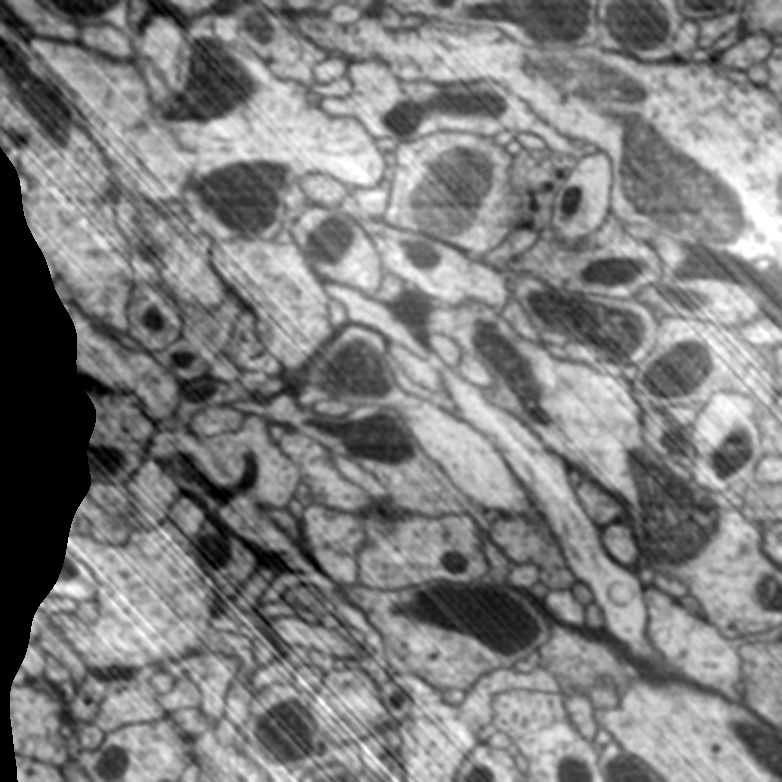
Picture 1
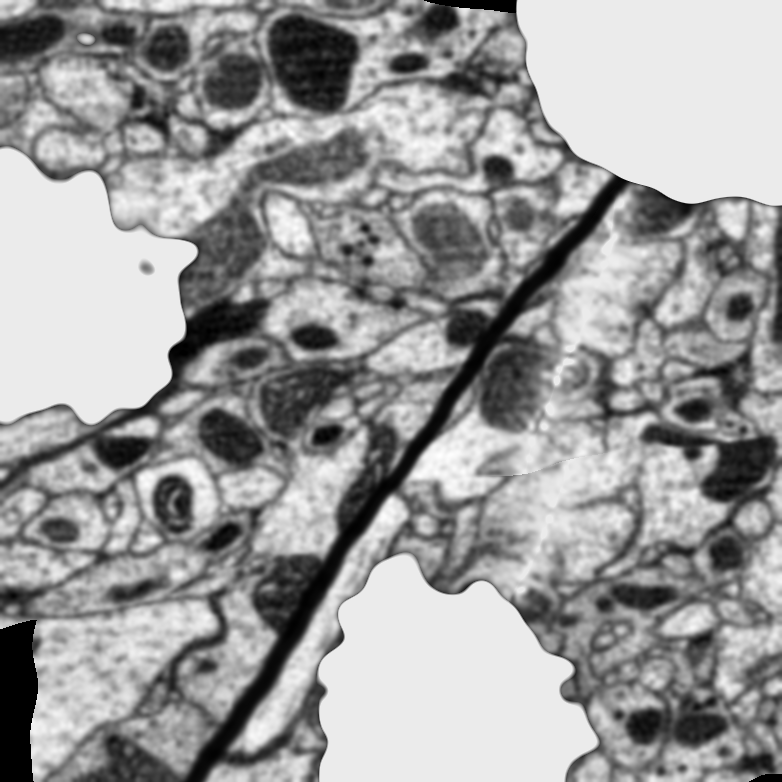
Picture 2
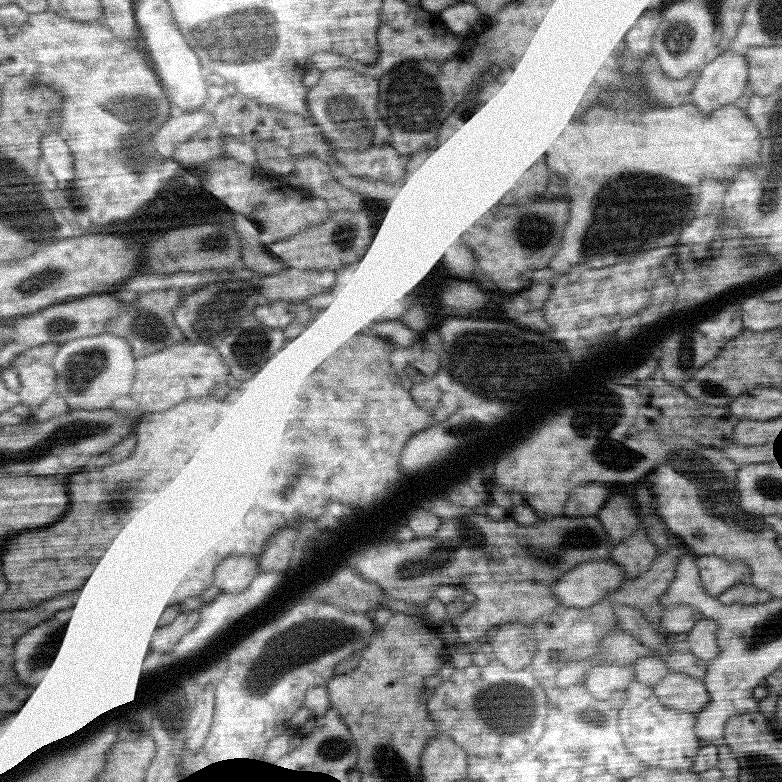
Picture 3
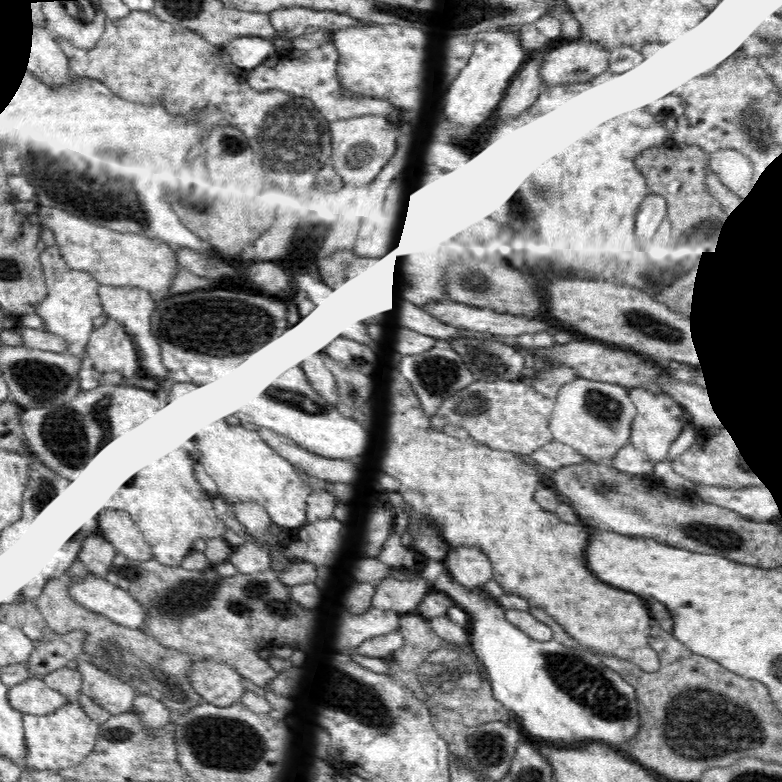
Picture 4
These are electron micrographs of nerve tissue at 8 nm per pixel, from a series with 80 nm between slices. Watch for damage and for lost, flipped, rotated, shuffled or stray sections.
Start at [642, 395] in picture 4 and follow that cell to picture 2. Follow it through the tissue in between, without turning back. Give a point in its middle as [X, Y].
[125, 527]

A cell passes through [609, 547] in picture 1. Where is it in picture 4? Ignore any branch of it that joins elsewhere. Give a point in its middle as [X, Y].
[465, 565]

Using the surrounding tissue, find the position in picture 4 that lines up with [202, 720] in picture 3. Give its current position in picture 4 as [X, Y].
[455, 767]

